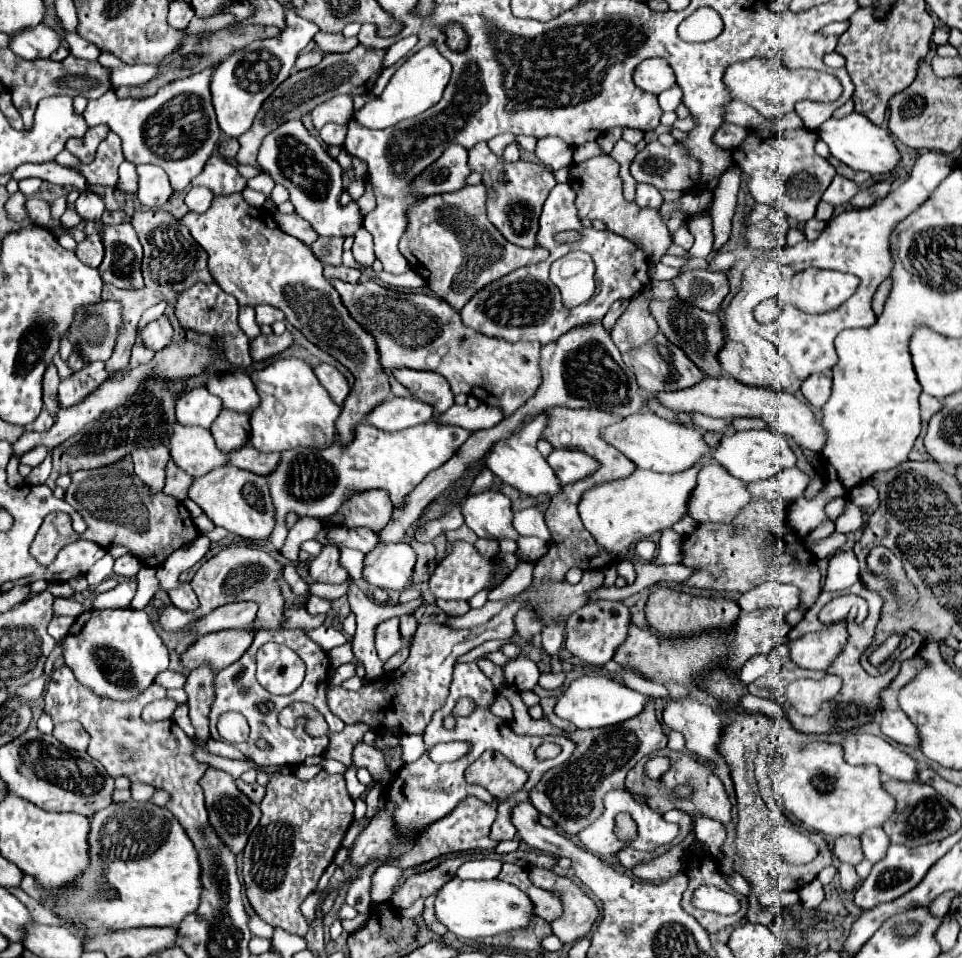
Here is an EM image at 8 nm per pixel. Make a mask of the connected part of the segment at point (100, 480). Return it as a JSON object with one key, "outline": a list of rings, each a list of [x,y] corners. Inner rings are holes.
{"outline":[[[130,457],[102,469],[76,471],[64,499],[86,519],[88,529],[84,539],[102,547],[112,547],[114,533],[114,545],[124,545],[130,553],[142,559],[146,567],[160,567],[178,547],[184,547],[198,537],[198,529],[190,521],[188,509],[174,497],[150,493],[150,489],[136,477]],[[120,527],[134,529],[124,531]]]}

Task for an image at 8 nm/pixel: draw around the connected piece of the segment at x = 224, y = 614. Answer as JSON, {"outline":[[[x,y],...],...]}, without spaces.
{"outline":[[[228,603],[218,607],[216,611],[202,617],[200,623],[190,623],[188,629],[192,633],[210,633],[210,631],[222,631],[222,629],[244,629],[256,619],[258,605],[256,603]]]}

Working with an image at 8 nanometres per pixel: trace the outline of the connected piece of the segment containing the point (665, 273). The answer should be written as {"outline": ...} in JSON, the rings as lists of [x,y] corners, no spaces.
{"outline":[[[651,262],[649,275],[652,280],[670,280],[678,275],[676,268],[661,264],[661,262]]]}

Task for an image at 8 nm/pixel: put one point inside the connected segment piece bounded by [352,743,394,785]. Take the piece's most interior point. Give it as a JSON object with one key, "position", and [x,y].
{"position":[364,755]}

